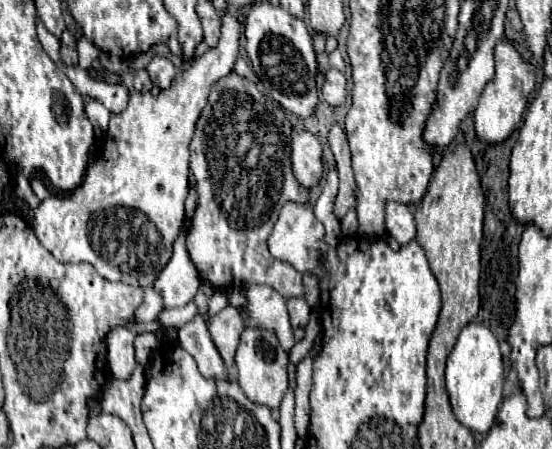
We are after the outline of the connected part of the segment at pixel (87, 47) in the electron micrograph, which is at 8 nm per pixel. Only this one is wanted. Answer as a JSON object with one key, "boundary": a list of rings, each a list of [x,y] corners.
{"boundary":[[[81,38],[81,40],[77,42],[77,52],[79,52],[79,66],[81,66],[83,70],[89,70],[91,62],[93,62],[95,58],[99,58],[99,54],[101,54],[101,50],[99,50],[97,46],[93,46],[87,38]]]}

